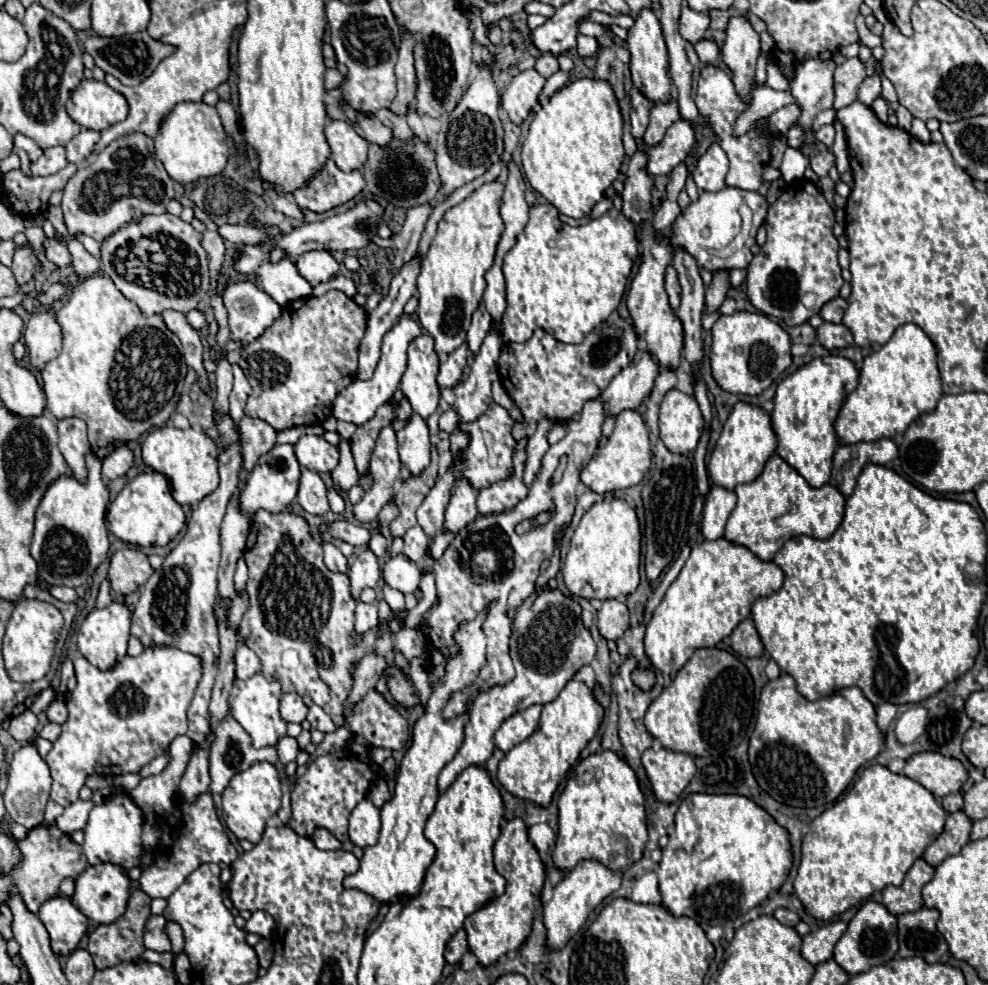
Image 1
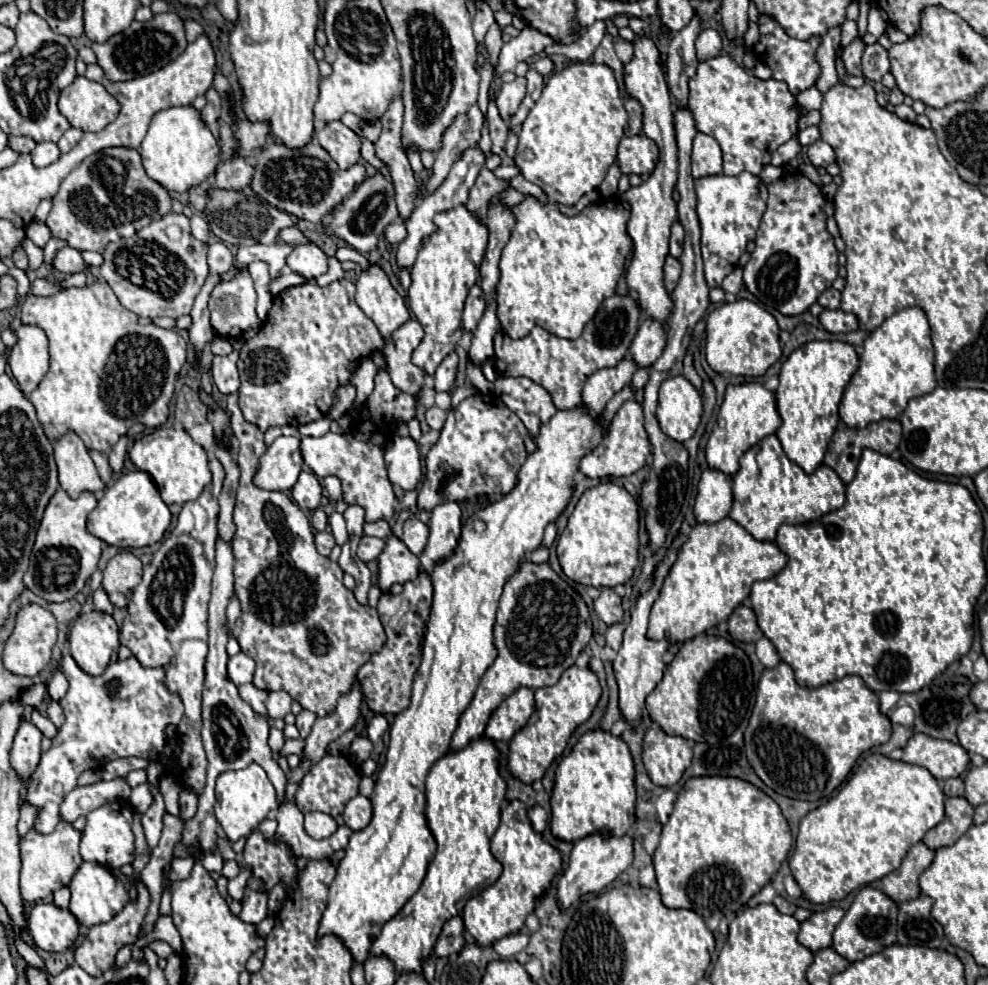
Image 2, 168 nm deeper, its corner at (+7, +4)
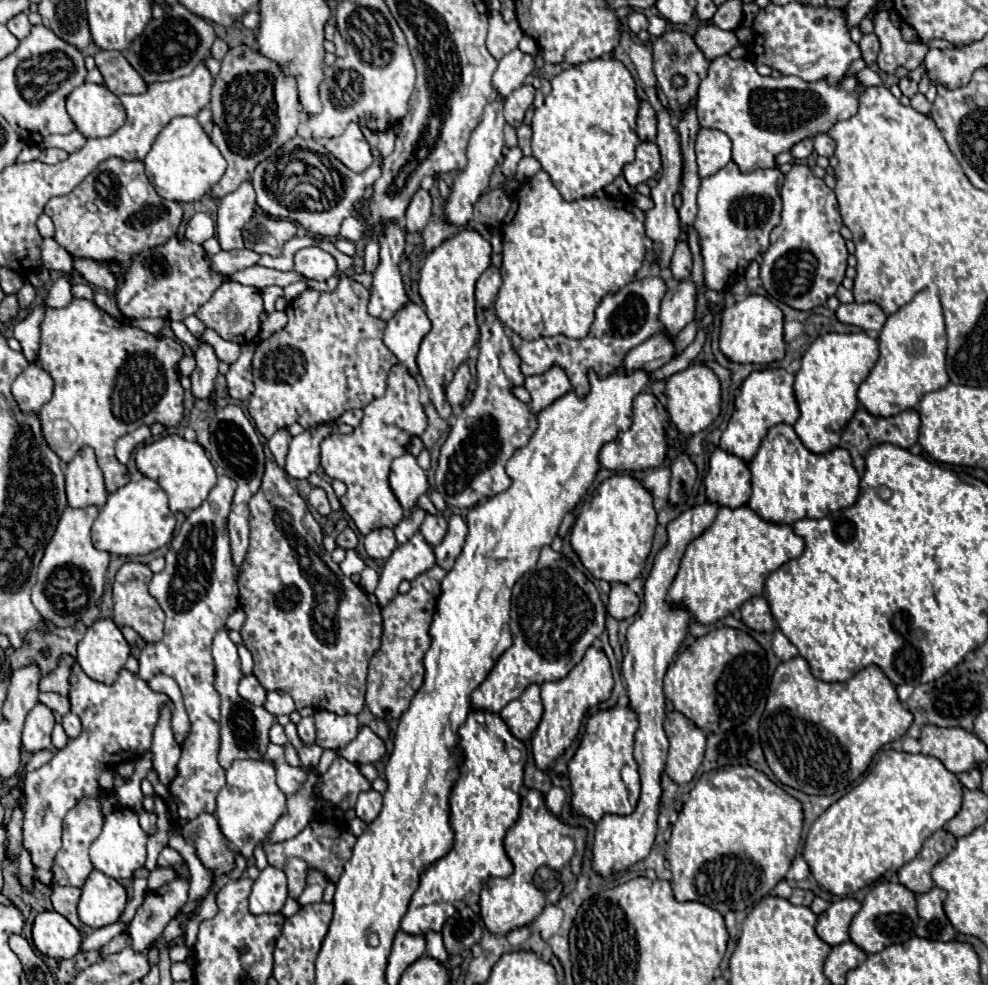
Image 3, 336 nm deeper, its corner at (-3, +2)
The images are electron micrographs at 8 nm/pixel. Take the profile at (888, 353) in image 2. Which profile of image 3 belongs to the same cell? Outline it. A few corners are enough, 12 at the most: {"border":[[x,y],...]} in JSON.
{"border":[[936,288],[890,314],[858,400],[874,416],[948,384]]}

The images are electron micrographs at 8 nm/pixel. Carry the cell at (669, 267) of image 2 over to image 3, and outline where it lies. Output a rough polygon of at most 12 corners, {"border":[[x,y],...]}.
{"border":[[678,240],[670,270],[676,280],[688,280],[692,254],[686,240]]}

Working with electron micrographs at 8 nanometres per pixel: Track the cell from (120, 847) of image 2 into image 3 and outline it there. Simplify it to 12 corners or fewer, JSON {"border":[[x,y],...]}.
{"border":[[116,808],[92,842],[90,860],[114,880],[146,862],[138,814]]}

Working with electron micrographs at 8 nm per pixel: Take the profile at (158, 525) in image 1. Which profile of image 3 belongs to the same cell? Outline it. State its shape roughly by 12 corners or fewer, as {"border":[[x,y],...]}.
{"border":[[158,482],[108,496],[92,526],[98,550],[140,556],[172,540]]}

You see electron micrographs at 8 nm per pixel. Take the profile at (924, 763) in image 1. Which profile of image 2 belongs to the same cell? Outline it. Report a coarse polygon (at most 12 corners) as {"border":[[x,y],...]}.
{"border":[[914,734],[902,762],[948,780],[968,768],[960,744]]}

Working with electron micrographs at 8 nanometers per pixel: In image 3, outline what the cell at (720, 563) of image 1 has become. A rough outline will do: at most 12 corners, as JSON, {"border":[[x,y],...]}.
{"border":[[720,506],[668,602],[734,614],[804,552],[790,524]]}

